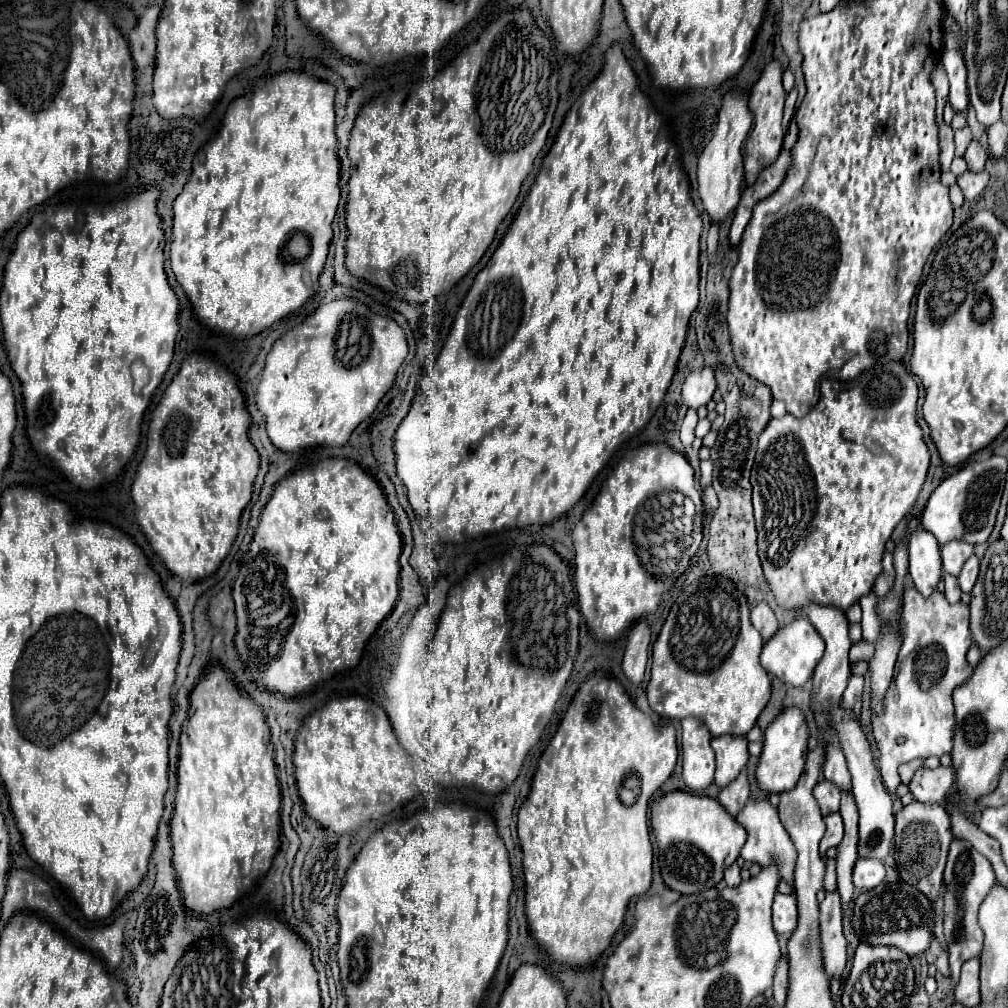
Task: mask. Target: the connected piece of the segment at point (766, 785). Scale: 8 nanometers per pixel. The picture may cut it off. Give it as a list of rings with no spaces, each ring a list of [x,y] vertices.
[[[785,708],[765,730],[763,736],[763,750],[759,756],[759,764],[757,764],[757,782],[759,788],[767,794],[781,794],[785,790],[795,788],[797,780],[803,774],[805,768],[805,756],[807,756],[807,738],[809,738],[809,730],[807,730],[807,722],[805,716],[799,708]]]

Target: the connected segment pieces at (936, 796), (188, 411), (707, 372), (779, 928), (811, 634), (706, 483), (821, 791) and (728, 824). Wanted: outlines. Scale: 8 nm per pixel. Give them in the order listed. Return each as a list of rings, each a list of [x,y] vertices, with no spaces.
[[[919,766],[909,782],[909,790],[919,802],[943,802],[949,790],[953,788],[953,780],[955,780],[953,768]]]
[[[191,354],[179,374],[165,390],[153,418],[149,422],[147,452],[137,468],[131,494],[135,502],[135,518],[165,566],[181,580],[201,580],[221,566],[229,554],[243,508],[251,502],[253,482],[259,470],[259,452],[249,440],[251,416],[245,408],[243,394],[235,376],[201,354]]]
[[[709,366],[693,370],[683,382],[683,402],[689,408],[697,410],[697,408],[705,406],[713,398],[715,388],[717,388],[715,374],[713,374],[713,370]]]
[[[775,894],[773,928],[777,934],[793,932],[797,928],[797,900],[795,894]]]
[[[799,614],[795,618],[795,622],[781,628],[771,640],[765,642],[763,652],[761,652],[761,664],[767,668],[769,674],[777,676],[785,684],[801,688],[811,678],[815,666],[819,664],[819,660],[823,656],[823,650],[825,650],[823,638],[815,630],[815,626],[803,614]]]
[[[705,460],[705,462],[701,462],[701,474],[699,474],[701,490],[705,490],[705,488],[711,486],[711,478],[713,478],[713,462]]]
[[[821,780],[817,786],[815,786],[815,798],[821,806],[821,814],[827,816],[827,814],[833,814],[833,812],[839,812],[839,800],[841,800],[841,790],[827,782],[827,780]]]
[[[681,790],[669,792],[651,804],[651,824],[653,838],[661,850],[657,854],[663,880],[681,894],[703,892],[721,882],[725,870],[739,858],[739,850],[747,838],[743,826],[715,798]]]

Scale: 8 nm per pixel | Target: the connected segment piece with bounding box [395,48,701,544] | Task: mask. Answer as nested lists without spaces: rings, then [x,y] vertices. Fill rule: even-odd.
[[[611,48],[605,56],[603,72],[585,88],[565,116],[525,204],[519,208],[489,264],[477,274],[439,358],[419,382],[413,404],[395,432],[397,476],[407,488],[407,500],[421,518],[429,520],[433,532],[443,542],[457,544],[473,540],[479,534],[553,524],[583,498],[613,452],[645,428],[665,398],[685,344],[689,318],[699,302],[699,236],[701,216],[689,196],[689,180],[671,132],[663,116],[655,112],[649,98],[639,90],[635,72],[621,48]]]

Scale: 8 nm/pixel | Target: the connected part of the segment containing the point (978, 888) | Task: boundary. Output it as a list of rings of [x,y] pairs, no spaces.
[[[953,840],[947,866],[945,866],[945,938],[949,946],[949,964],[951,964],[951,978],[957,982],[963,962],[981,956],[983,950],[983,930],[979,926],[977,914],[983,898],[991,892],[997,884],[995,870],[991,862],[975,850],[967,840]]]

